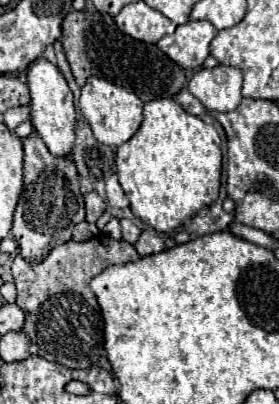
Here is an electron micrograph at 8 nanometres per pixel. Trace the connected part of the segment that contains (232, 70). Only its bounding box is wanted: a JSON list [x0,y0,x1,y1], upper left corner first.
[189,65,243,111]

